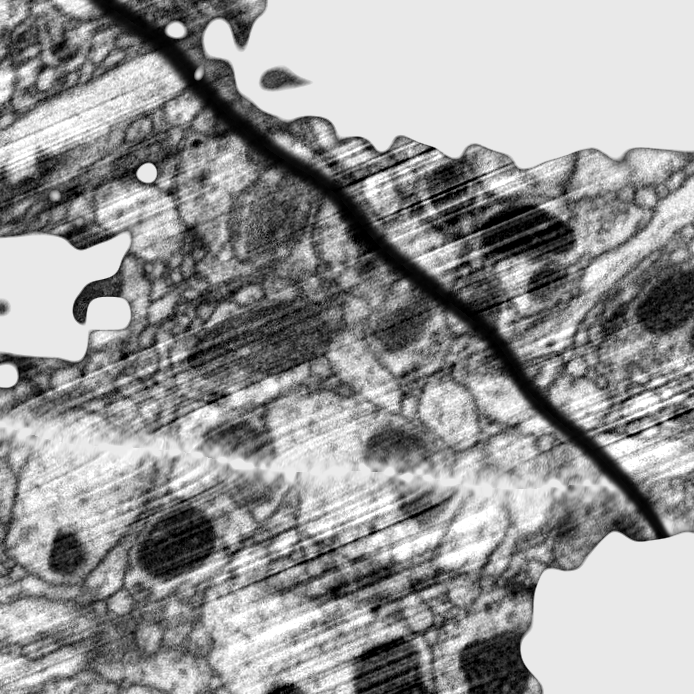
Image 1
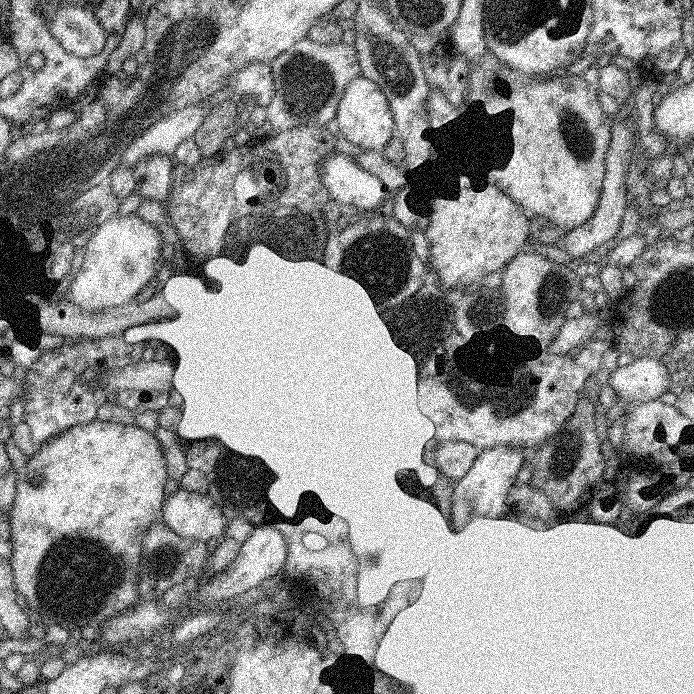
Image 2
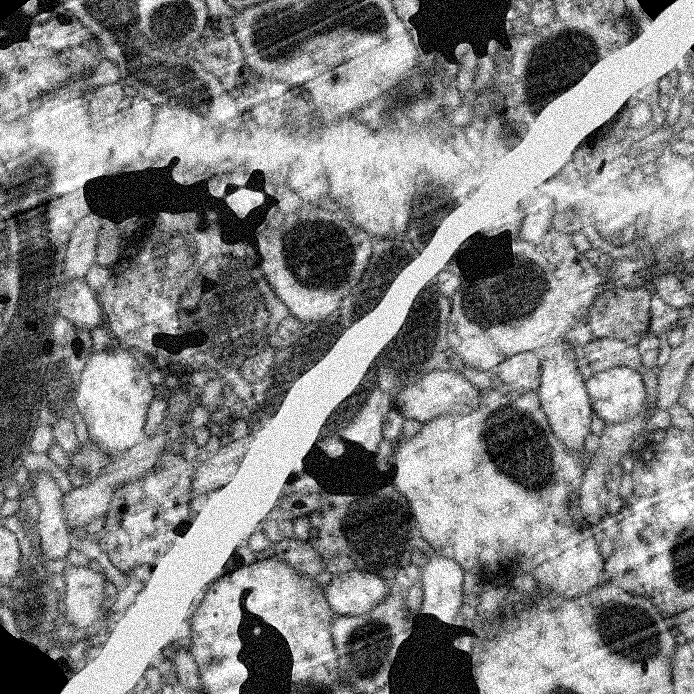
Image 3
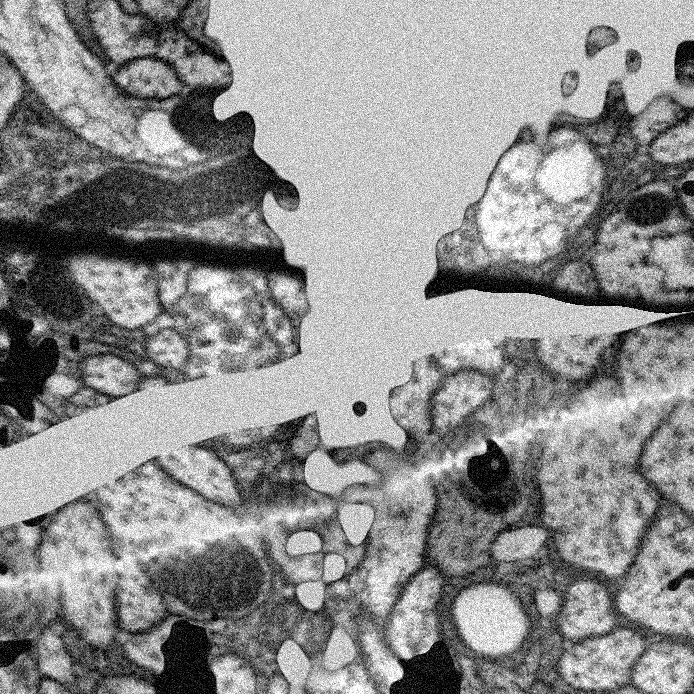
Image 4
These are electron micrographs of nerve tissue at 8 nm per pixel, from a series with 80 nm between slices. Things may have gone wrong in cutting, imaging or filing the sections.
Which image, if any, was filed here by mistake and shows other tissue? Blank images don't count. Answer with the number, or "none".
4

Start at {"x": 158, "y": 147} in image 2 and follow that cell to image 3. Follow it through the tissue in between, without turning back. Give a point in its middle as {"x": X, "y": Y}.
{"x": 82, "y": 243}

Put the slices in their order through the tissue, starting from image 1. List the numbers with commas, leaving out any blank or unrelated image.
1, 3, 2

